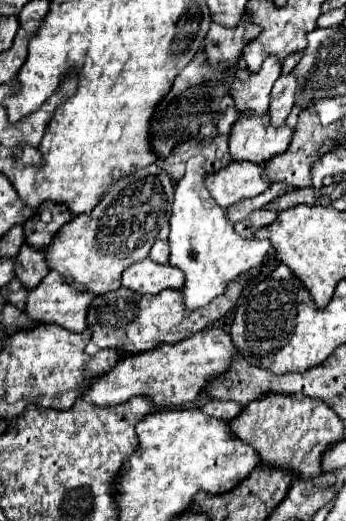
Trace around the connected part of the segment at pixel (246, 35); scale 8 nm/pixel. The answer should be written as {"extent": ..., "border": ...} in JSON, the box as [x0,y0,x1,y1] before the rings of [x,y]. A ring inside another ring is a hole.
{"extent":[205,21,259,69],"border":[[[241,21],[235,29],[223,29],[221,25],[211,23],[209,33],[205,37],[207,63],[235,69],[241,59],[243,47],[253,39],[257,39],[257,35],[259,35],[259,27],[247,21]]]}

